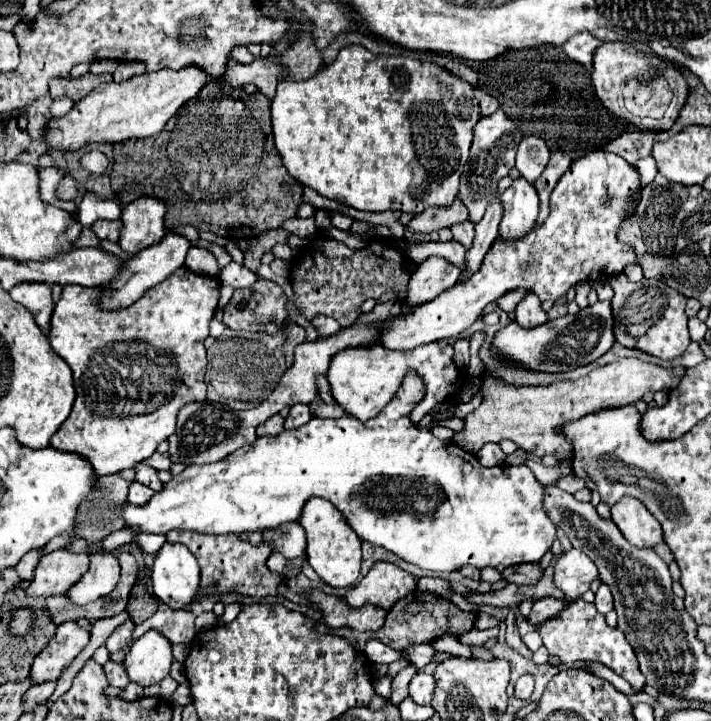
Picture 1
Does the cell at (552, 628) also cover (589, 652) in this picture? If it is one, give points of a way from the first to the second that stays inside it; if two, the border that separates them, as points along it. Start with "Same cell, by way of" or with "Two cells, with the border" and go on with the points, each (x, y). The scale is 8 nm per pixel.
Same cell, by way of (571, 640)

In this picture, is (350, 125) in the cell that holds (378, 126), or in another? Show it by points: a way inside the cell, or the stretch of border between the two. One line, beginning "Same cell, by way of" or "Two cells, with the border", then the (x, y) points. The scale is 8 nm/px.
Same cell, by way of (363, 132)

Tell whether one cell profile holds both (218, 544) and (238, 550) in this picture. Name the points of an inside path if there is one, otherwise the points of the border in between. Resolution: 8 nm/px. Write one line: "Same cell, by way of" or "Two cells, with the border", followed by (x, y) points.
Same cell, by way of (230, 541)

